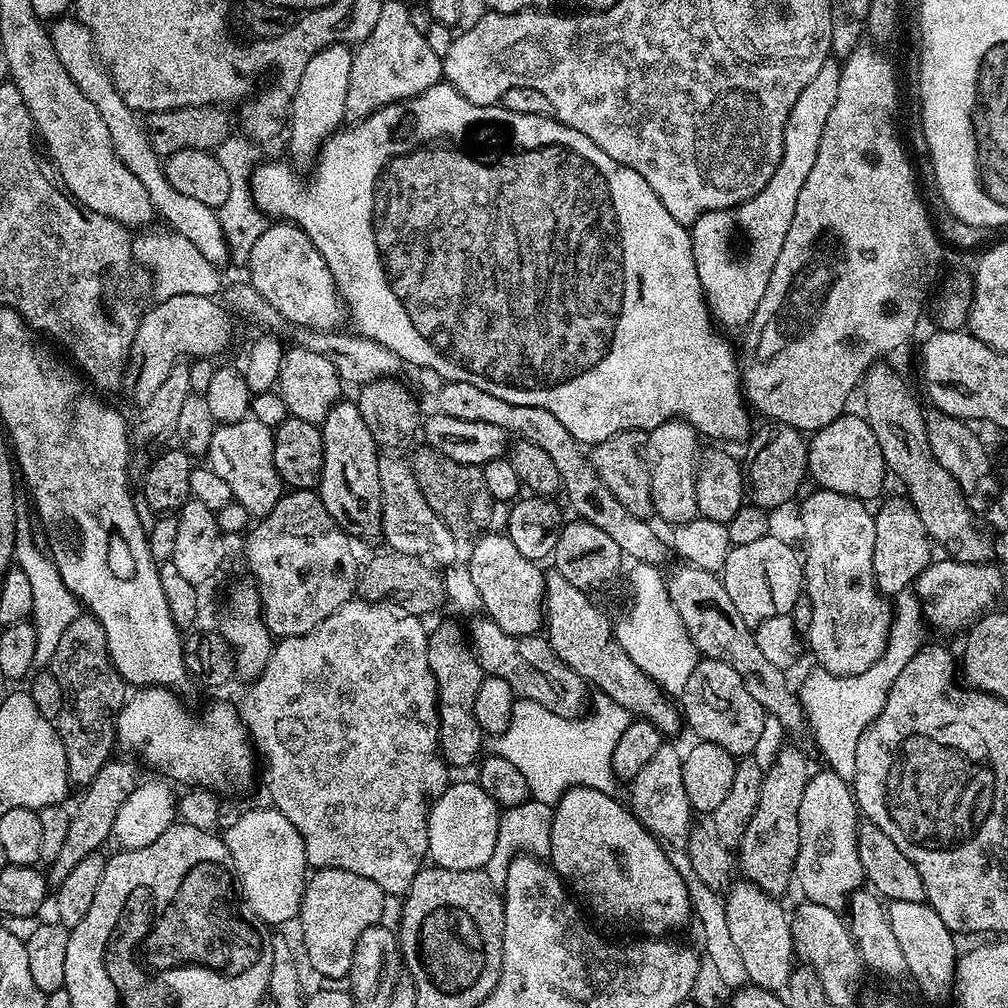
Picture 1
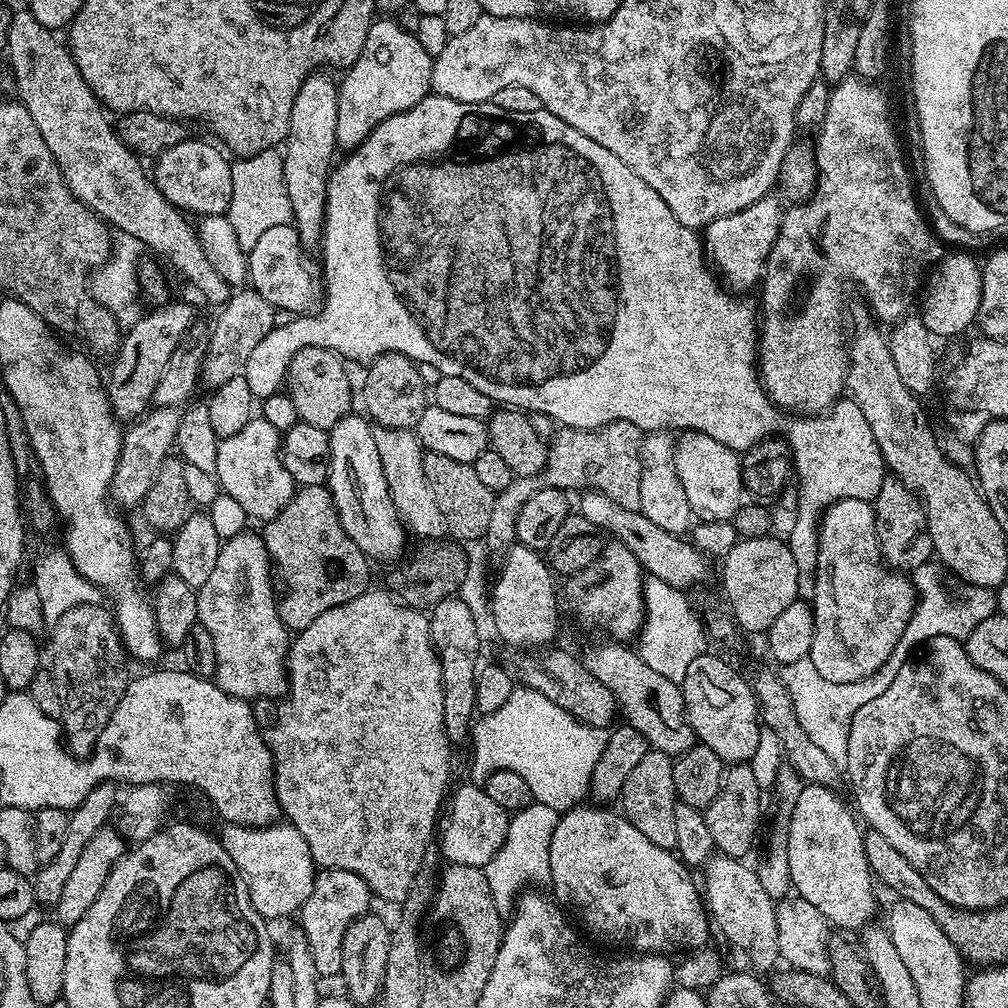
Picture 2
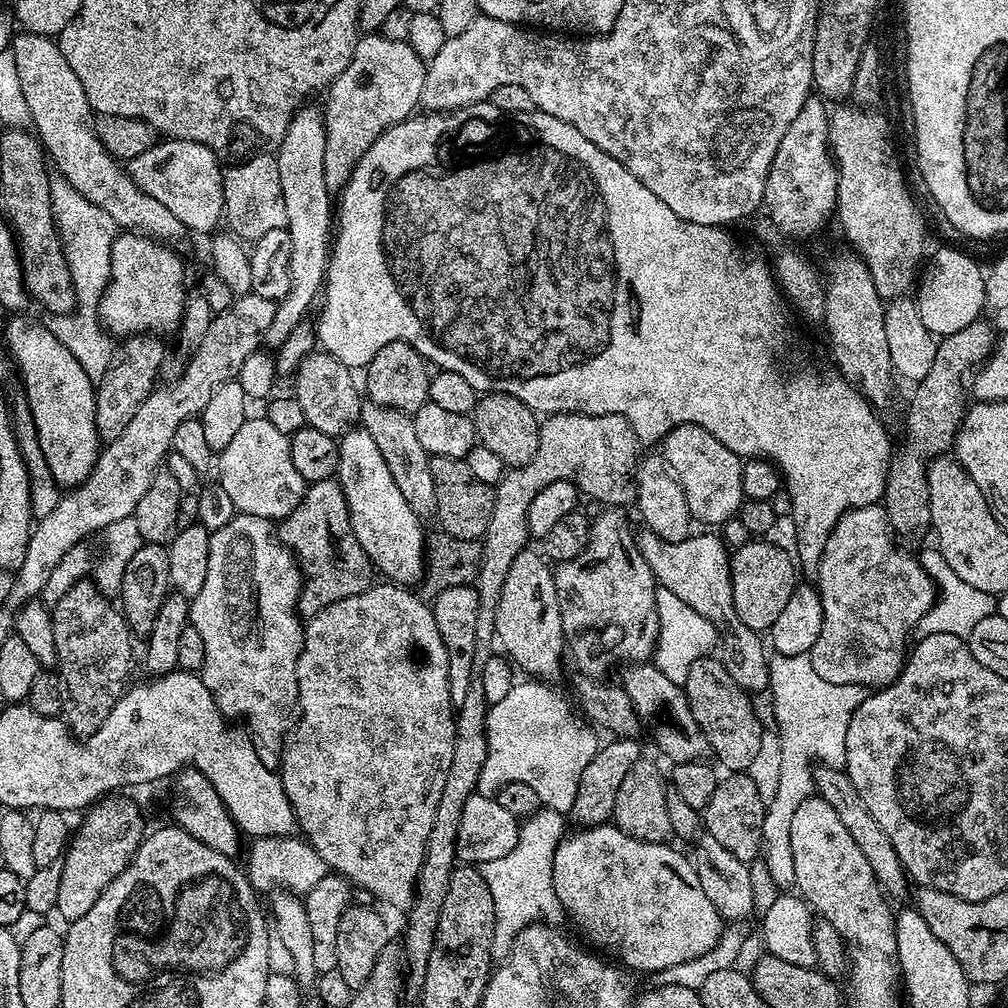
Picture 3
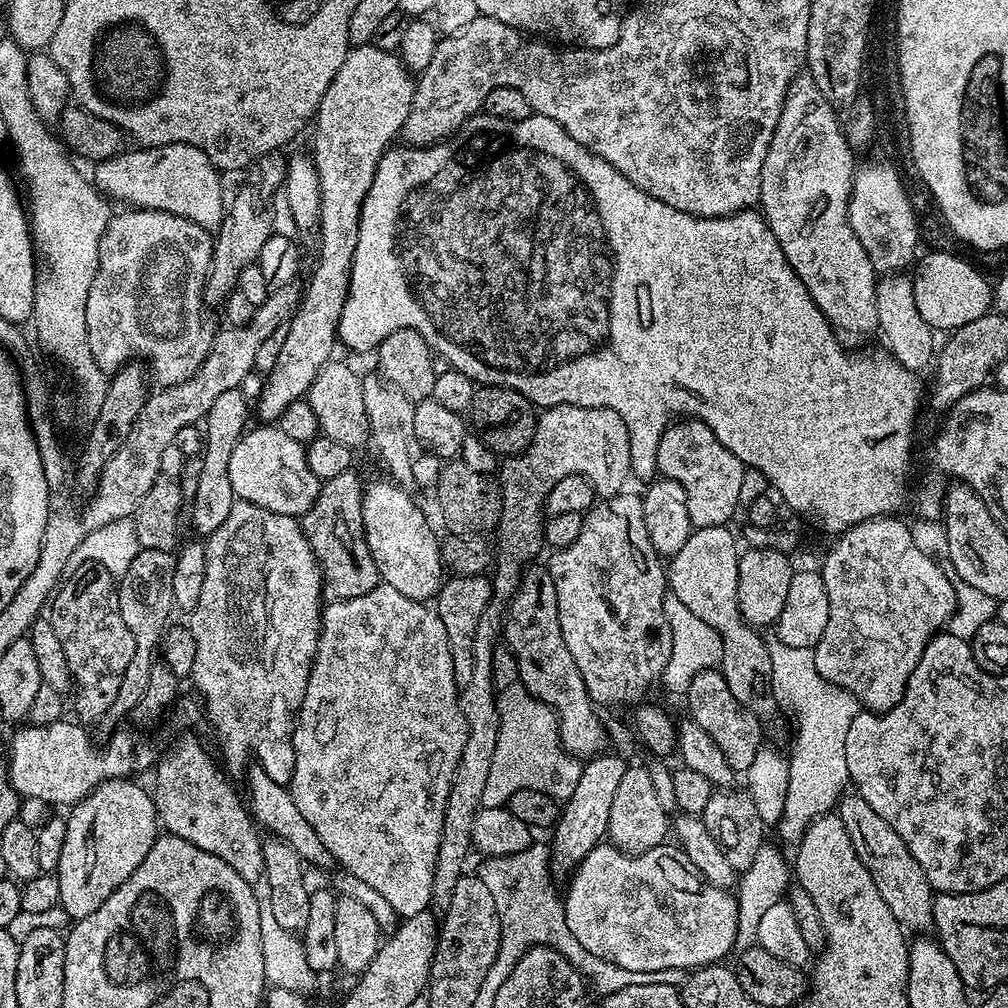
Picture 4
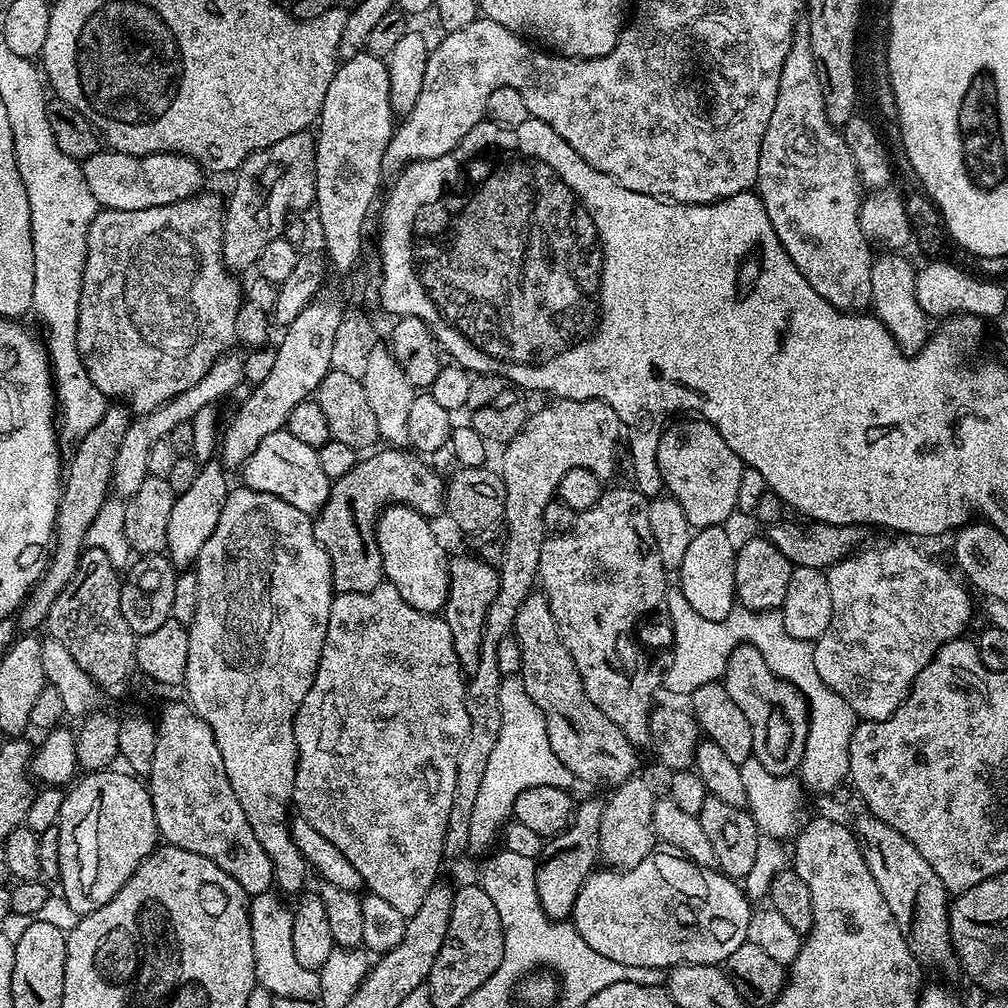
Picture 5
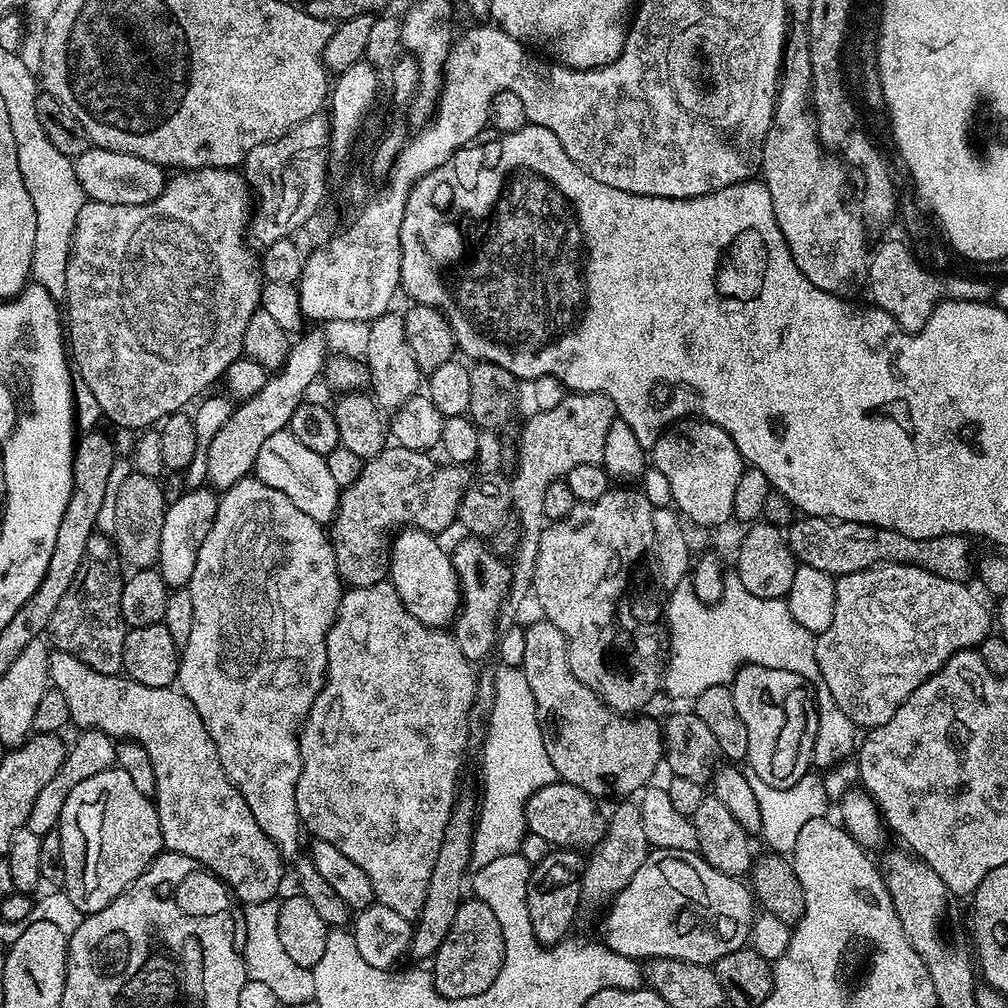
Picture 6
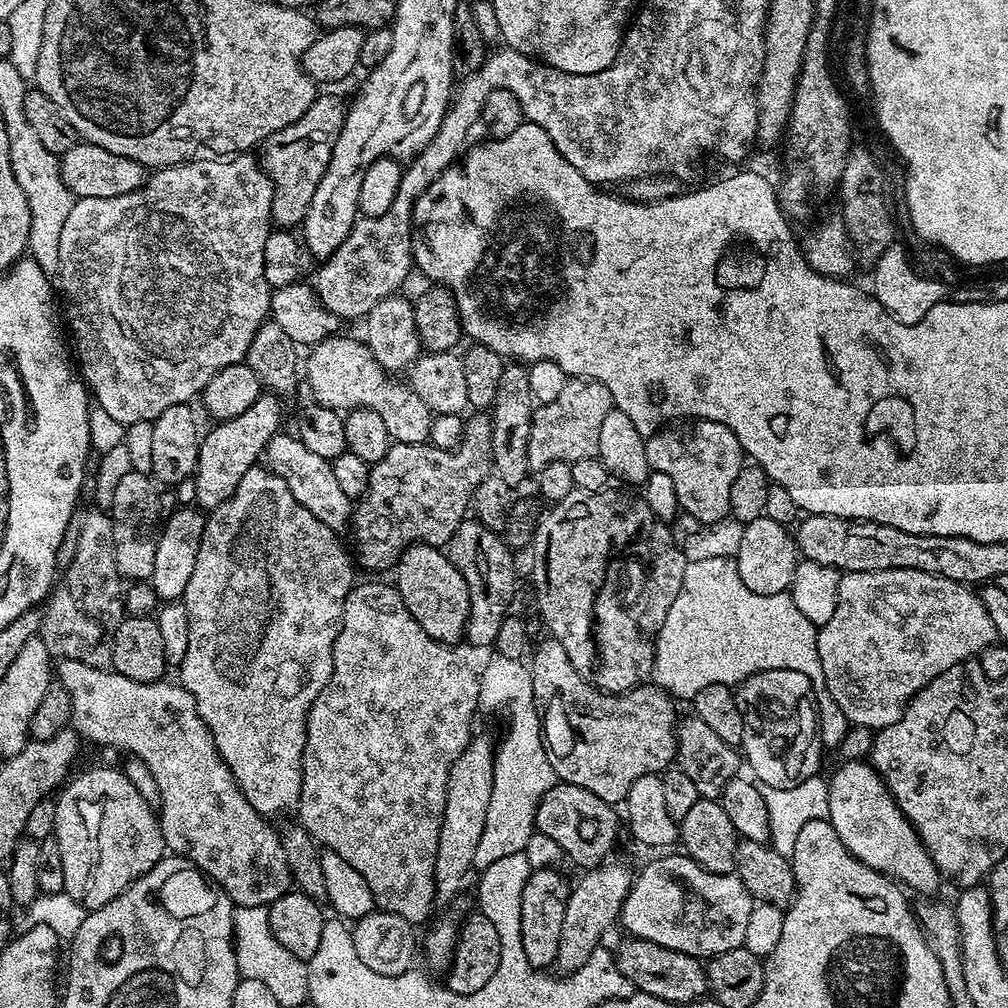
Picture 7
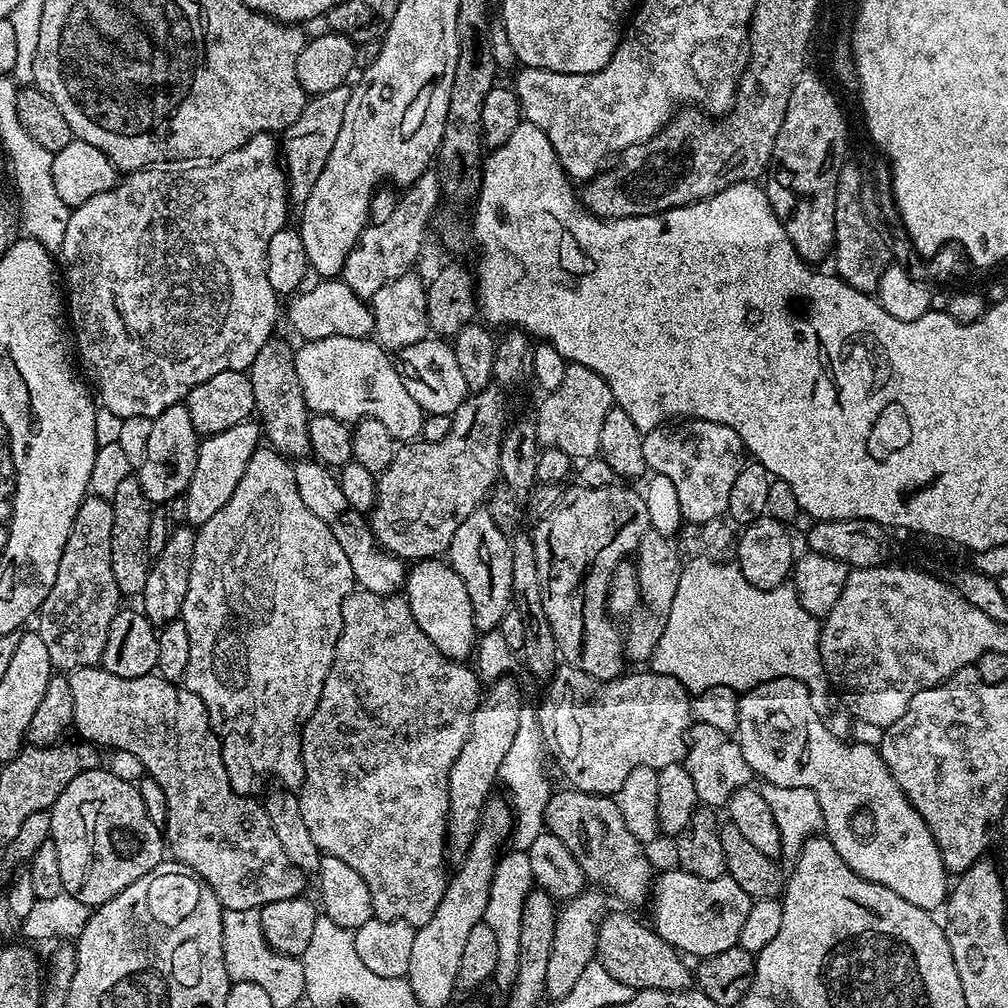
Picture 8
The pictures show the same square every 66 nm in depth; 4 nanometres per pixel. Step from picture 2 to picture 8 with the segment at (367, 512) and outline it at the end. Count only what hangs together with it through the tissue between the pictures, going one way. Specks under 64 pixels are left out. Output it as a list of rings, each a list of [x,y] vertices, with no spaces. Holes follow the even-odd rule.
[[[440,558],[415,561],[407,569],[402,592],[414,614],[414,622],[422,626],[442,655],[461,662],[473,655],[478,643],[478,629],[470,606],[470,594],[466,594],[466,586],[451,564]]]

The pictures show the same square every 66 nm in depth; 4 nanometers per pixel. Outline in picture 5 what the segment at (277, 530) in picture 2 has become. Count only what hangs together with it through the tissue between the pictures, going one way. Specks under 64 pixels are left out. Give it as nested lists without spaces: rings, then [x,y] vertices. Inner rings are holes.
[[[388,446],[381,450],[373,451],[365,458],[357,459],[356,464],[348,473],[342,474],[342,478],[332,481],[332,489],[319,512],[315,513],[312,525],[318,542],[326,550],[332,567],[332,587],[337,593],[341,592],[369,592],[385,583],[384,567],[382,566],[382,554],[378,550],[376,541],[376,522],[380,519],[380,513],[393,504],[404,504],[416,512],[429,518],[441,515],[444,506],[445,477],[431,472],[423,464],[419,455],[408,450],[401,450],[396,446]]]

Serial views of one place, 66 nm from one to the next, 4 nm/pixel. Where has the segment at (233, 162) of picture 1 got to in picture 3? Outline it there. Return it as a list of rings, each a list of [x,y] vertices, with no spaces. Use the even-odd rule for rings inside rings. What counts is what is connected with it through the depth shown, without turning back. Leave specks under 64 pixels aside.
[[[264,153],[229,165],[224,171],[224,204],[229,227],[246,240],[259,239],[262,233],[285,225],[284,204],[281,202],[281,179],[275,155]]]

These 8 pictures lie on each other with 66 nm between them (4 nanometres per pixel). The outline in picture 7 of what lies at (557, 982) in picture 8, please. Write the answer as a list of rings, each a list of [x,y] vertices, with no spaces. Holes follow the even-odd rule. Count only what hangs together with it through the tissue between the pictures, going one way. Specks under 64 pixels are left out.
[[[605,862],[597,868],[587,869],[583,873],[584,877],[577,884],[575,881],[574,887],[569,891],[555,961],[561,973],[571,974],[579,971],[589,960],[590,954],[601,945],[601,938],[608,928],[619,921],[624,899],[632,889],[634,872],[624,864],[611,863]]]

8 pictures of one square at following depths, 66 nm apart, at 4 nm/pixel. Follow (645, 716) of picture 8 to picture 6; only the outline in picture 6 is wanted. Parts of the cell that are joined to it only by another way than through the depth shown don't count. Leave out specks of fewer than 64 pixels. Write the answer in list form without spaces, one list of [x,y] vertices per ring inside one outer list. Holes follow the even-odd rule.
[[[537,618],[532,625],[524,628],[526,634],[526,658],[522,665],[526,674],[526,682],[530,682],[530,694],[532,695],[532,704],[536,707],[536,716],[540,720],[540,729],[542,730],[542,738],[546,746],[546,754],[550,754],[550,762],[554,766],[557,777],[565,784],[573,784],[578,786],[582,791],[588,793],[593,798],[601,798],[600,796],[620,796],[616,798],[628,798],[631,792],[639,793],[641,789],[649,783],[647,781],[652,776],[652,771],[656,767],[661,767],[662,757],[664,755],[664,741],[662,739],[662,728],[659,723],[655,724],[652,720],[632,720],[631,715],[615,712],[610,705],[605,704],[600,697],[595,696],[593,692],[582,682],[578,682],[578,678],[574,678],[574,674],[570,670],[570,662],[568,661],[568,647],[566,646],[566,638],[562,634],[562,630],[558,630],[558,626],[554,626],[554,622],[543,618]]]

